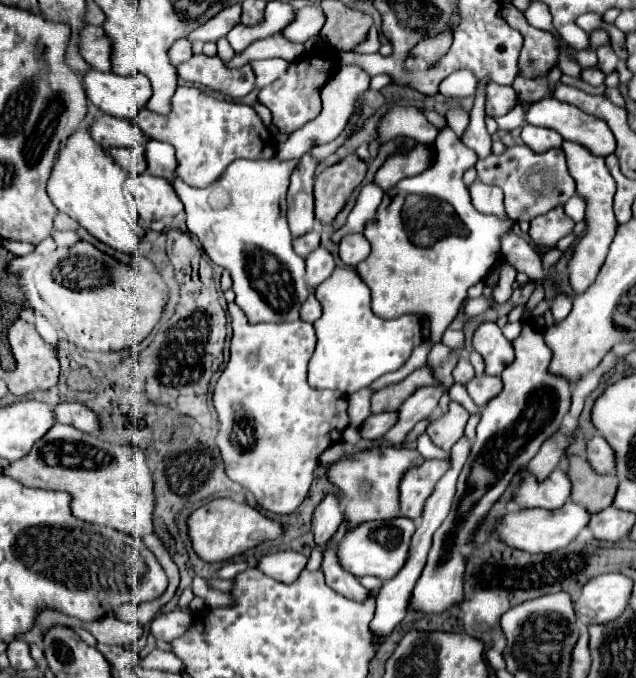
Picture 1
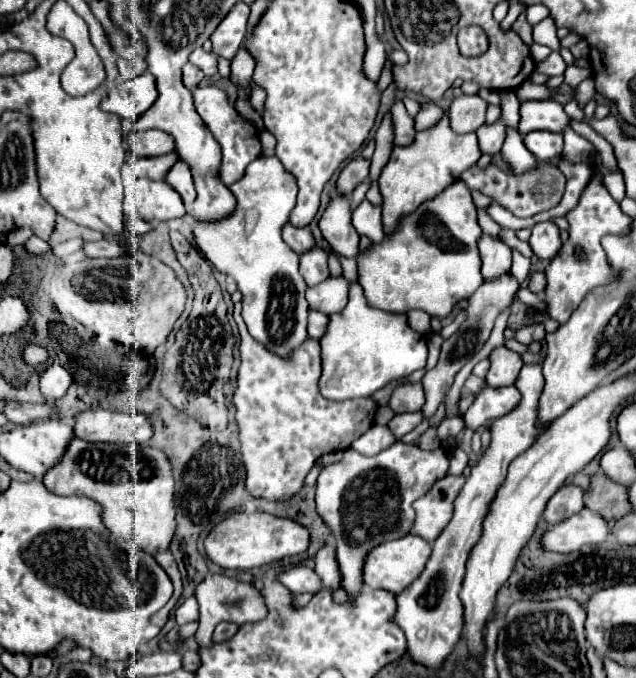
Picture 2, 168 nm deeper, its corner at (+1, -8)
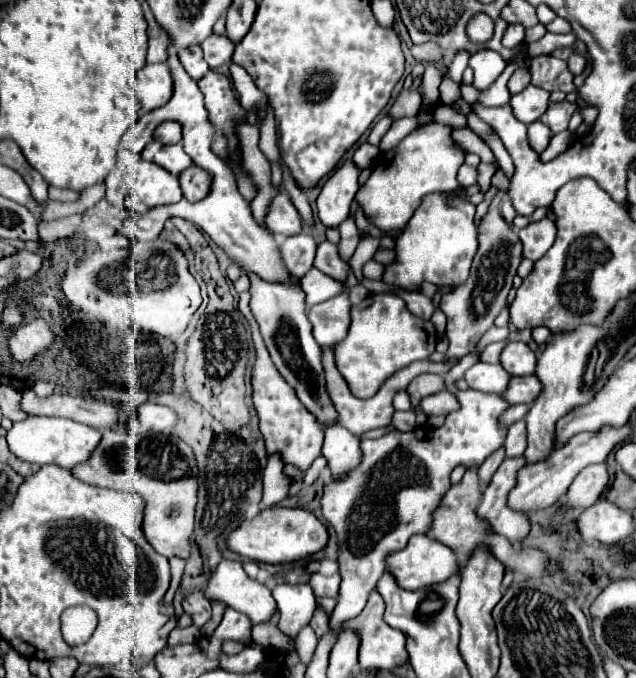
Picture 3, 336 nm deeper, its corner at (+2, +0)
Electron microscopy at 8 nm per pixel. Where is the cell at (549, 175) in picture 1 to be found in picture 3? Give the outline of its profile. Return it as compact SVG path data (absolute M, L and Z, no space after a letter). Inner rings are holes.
M462 164L462 166L460 166L460 170L458 170L458 182L460 182L462 186L476 184L476 168Z

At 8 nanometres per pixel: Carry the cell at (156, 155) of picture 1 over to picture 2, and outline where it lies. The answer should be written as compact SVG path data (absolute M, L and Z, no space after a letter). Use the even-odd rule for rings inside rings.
M179 160L175 166L171 166L171 170L165 176L165 182L179 192L185 206L193 204L195 188L193 188L193 178L191 178L191 168L183 160Z

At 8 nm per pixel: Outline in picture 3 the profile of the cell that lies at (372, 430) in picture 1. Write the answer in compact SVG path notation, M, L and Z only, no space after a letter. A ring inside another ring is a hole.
M442 390L422 400L422 410L426 412L426 416L446 416L458 408L460 408L458 398L448 390Z

